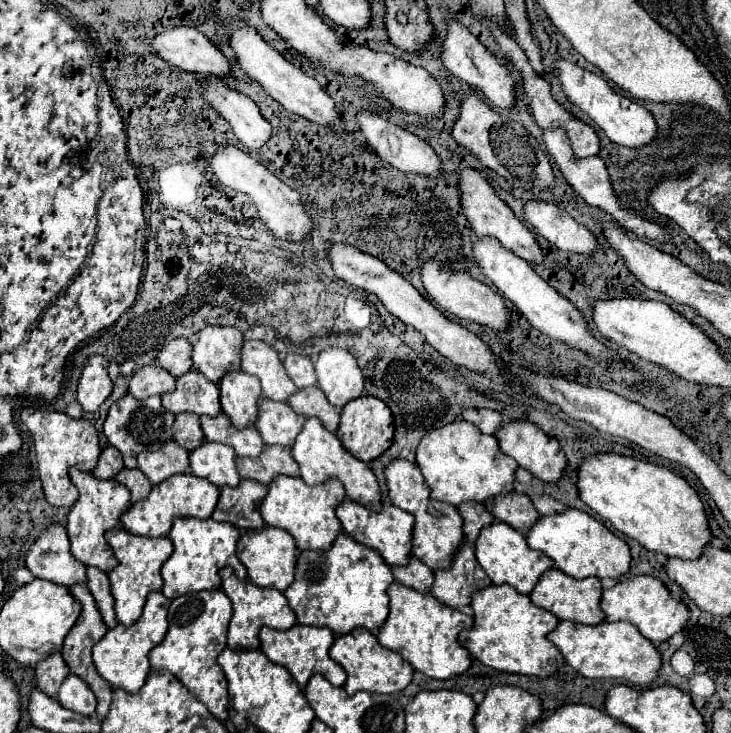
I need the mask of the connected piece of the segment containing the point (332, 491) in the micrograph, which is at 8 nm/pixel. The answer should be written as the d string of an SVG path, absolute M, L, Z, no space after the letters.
M278 476L268 486L268 496L262 502L262 518L268 526L282 528L296 538L300 550L328 550L338 534L342 534L340 520L336 518L336 506L346 500L340 480L328 480L318 486L308 486L302 478Z

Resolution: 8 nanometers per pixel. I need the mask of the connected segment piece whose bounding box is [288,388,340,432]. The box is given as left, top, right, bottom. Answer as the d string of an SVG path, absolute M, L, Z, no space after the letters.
M306 388L306 390L298 390L296 394L290 396L288 404L298 412L304 414L306 418L316 416L330 432L338 430L340 424L340 410L336 410L336 406L332 406L324 392L318 388Z

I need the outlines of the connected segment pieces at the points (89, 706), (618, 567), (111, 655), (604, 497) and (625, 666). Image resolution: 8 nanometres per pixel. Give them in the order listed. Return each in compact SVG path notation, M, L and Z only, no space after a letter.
M70 674L62 688L60 688L60 694L58 694L58 702L72 710L72 712L78 712L82 716L92 716L94 710L96 710L96 696L94 692L88 688L88 684L84 680L80 680L78 676Z
M566 510L562 514L542 516L532 530L526 534L528 546L544 552L554 560L554 566L572 578L614 578L628 574L630 570L630 548L628 544L610 532L600 520L592 518L582 510Z
M152 592L148 596L144 612L136 624L132 624L132 626L118 624L116 628L108 630L108 634L100 642L96 642L96 646L92 650L96 670L112 688L120 688L128 694L136 694L144 686L144 682L150 674L148 654L154 646L158 646L164 640L166 630L168 630L168 620L166 620L168 606L170 606L170 600L164 598L162 592Z
M618 454L590 456L578 470L578 490L586 506L646 550L696 560L712 540L708 516L698 494L684 478L664 466Z
M562 620L558 628L548 634L548 640L564 654L566 662L586 678L620 678L634 686L648 686L662 666L658 648L630 622L602 622L598 626L588 626Z

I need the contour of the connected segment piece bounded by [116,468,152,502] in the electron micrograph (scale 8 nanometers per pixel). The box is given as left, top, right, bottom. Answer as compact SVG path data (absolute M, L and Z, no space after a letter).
M124 468L124 470L116 476L116 480L118 480L120 484L124 484L124 486L130 490L132 502L144 500L144 498L150 494L150 490L152 490L150 480L148 480L148 478L144 476L144 472L140 472L138 468L134 468L134 470Z

